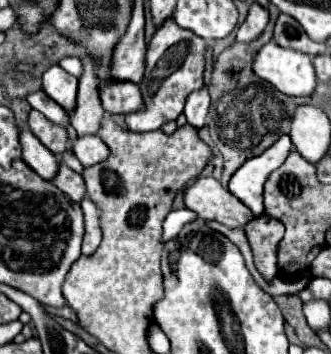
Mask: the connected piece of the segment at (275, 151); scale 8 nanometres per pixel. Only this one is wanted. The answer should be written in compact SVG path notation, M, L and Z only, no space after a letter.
M281 136L271 148L247 160L231 176L227 188L251 210L253 218L259 218L263 214L261 194L267 174L271 174L271 170L281 166L281 160L285 160L285 154L289 154L291 148L293 144L289 142L289 136Z

